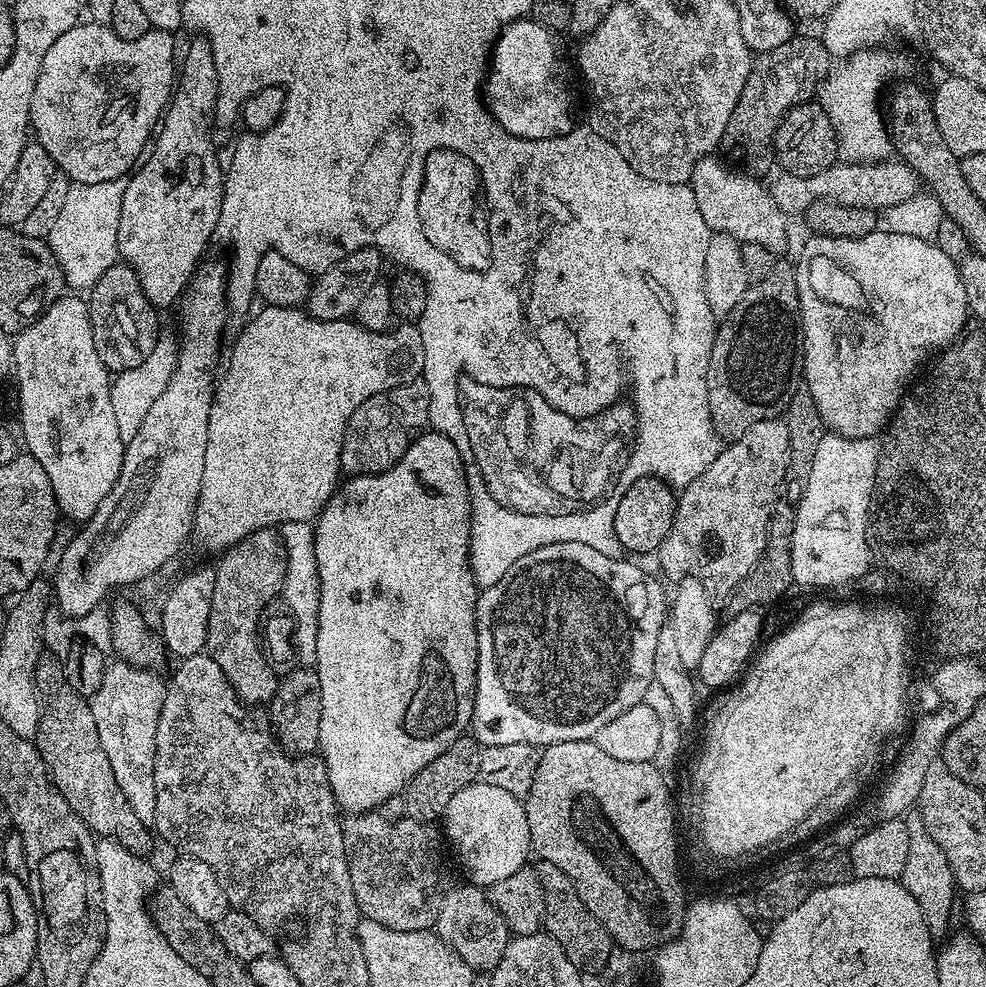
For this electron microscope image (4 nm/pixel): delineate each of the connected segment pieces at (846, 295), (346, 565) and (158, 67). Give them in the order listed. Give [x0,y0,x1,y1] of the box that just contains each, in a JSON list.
[[795,230,966,440],[312,430,478,814],[30,20,178,184]]

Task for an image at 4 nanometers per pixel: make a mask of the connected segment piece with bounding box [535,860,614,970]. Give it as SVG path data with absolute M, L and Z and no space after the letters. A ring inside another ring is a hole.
M540 860L535 865L538 878L544 891L544 926L543 931L556 939L558 946L566 950L566 958L574 962L581 970L604 969L614 945L612 935L586 910L582 898L578 898L578 890L574 890L574 882L554 866L554 862Z

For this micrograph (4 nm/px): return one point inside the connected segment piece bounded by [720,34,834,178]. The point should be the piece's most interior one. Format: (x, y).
(777, 77)

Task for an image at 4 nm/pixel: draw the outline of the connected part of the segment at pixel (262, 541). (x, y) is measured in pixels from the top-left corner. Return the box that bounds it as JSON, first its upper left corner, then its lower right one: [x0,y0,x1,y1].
[207,528,286,705]

